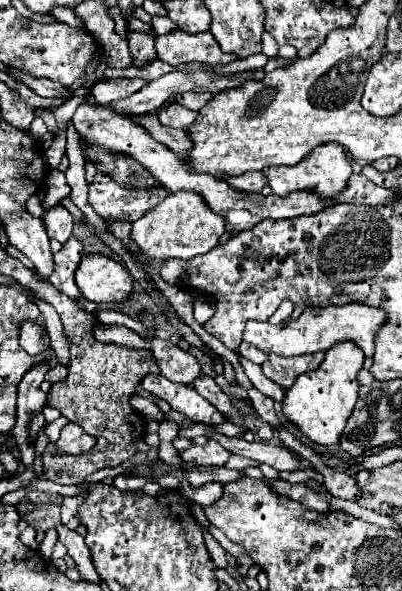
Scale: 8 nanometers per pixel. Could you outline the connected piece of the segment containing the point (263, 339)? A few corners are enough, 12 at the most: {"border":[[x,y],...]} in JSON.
{"border":[[307,307],[287,325],[247,321],[263,353],[309,355],[355,341],[373,357],[377,307]]}

